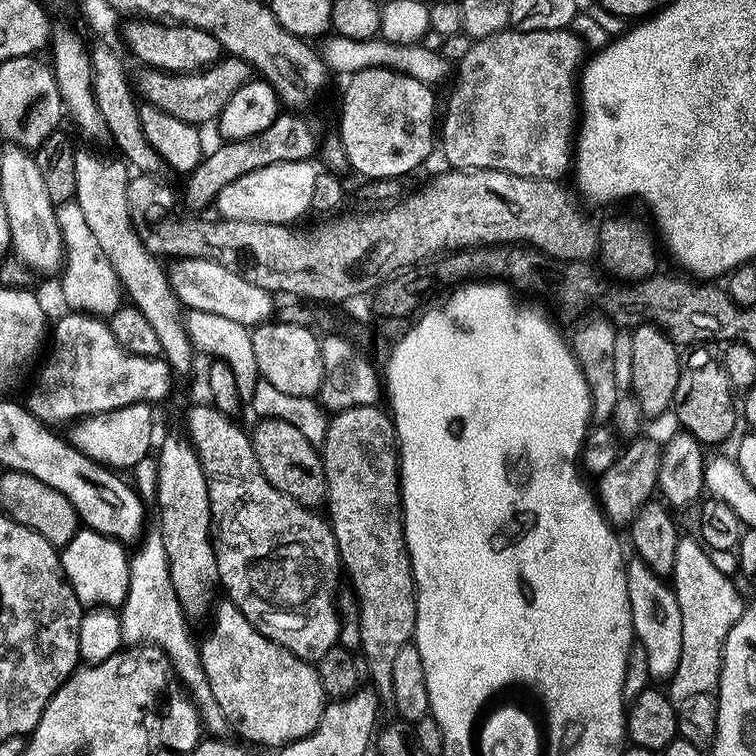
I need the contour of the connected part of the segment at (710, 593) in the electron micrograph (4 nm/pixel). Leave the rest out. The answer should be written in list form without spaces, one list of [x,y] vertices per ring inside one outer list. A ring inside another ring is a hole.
[[[681,539],[677,550],[677,564],[674,573],[674,587],[678,606],[682,606],[682,662],[670,681],[671,701],[679,706],[686,698],[695,698],[698,694],[713,695],[719,689],[720,675],[724,665],[724,647],[737,622],[744,617],[746,600],[740,597],[736,584],[711,560],[709,549],[699,539]]]

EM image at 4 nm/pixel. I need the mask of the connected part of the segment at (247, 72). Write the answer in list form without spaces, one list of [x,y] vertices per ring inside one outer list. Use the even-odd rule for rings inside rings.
[[[235,58],[221,59],[219,64],[211,68],[191,74],[173,74],[170,72],[158,72],[144,70],[140,76],[140,88],[149,105],[160,108],[166,114],[178,118],[187,124],[205,126],[211,122],[219,121],[221,114],[226,110],[230,98],[242,90],[242,86],[250,83],[254,76],[252,65],[244,60]]]

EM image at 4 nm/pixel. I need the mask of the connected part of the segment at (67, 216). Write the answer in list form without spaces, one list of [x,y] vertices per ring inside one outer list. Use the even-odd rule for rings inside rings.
[[[76,201],[57,205],[57,222],[61,228],[66,251],[62,272],[62,294],[67,306],[78,314],[96,318],[111,318],[124,306],[124,289],[109,258],[91,231],[85,215]]]

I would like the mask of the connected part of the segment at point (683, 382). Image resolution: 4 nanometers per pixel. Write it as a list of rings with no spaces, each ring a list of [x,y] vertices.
[[[696,346],[687,353],[686,363],[683,365],[676,391],[676,402],[674,413],[685,424],[687,431],[699,440],[701,445],[720,444],[723,440],[728,440],[732,436],[732,431],[736,428],[736,412],[732,409],[732,396],[734,389],[730,382],[730,374],[726,374],[726,366],[719,355],[712,353],[713,349],[708,346]]]

